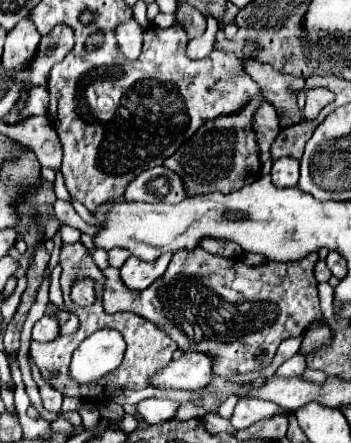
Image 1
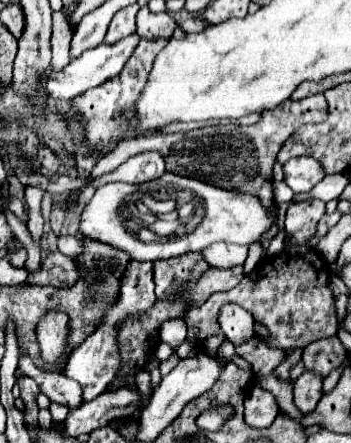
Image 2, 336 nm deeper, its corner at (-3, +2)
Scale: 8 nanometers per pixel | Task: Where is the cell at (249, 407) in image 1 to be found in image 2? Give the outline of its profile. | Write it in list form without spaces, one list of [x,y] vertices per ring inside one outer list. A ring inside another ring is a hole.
[[[252,387],[244,399],[244,421],[252,427],[268,427],[276,415],[280,413],[276,399],[270,391],[262,389],[262,387]]]

